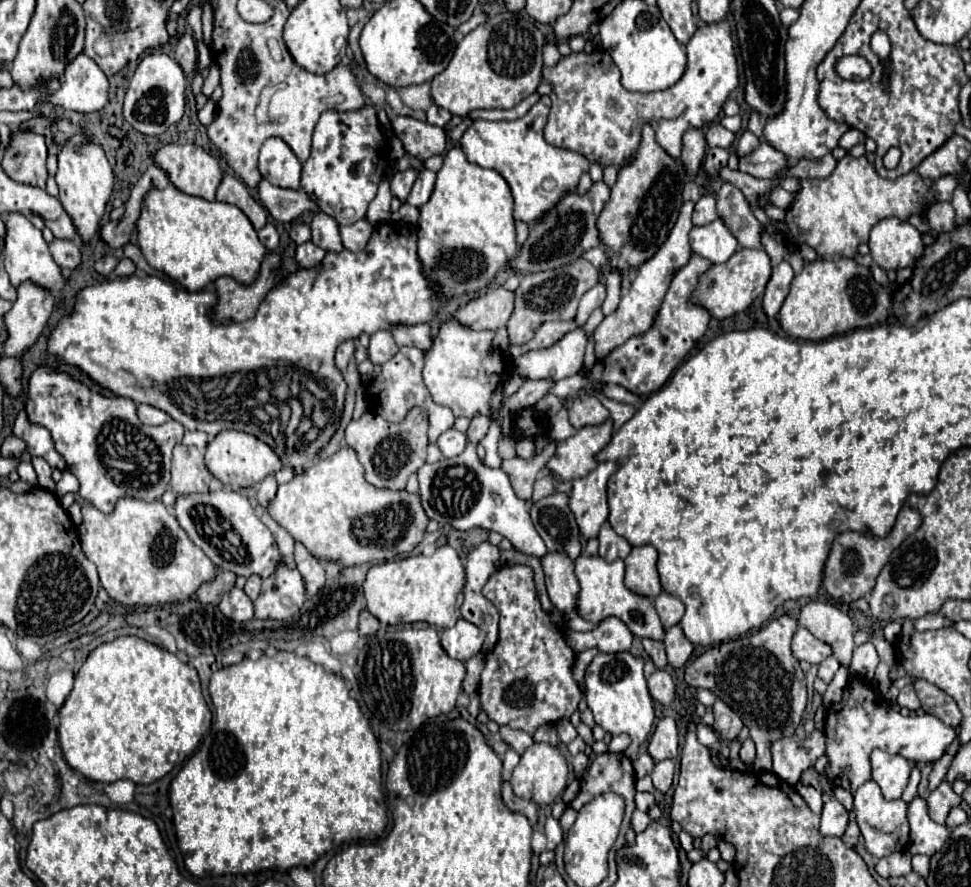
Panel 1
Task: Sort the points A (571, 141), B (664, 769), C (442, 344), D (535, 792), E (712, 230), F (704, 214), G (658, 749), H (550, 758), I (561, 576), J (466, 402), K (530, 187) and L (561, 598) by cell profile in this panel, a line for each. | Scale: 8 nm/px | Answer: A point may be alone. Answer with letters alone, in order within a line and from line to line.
A
B
C J
D H
E
F
G
I L
K

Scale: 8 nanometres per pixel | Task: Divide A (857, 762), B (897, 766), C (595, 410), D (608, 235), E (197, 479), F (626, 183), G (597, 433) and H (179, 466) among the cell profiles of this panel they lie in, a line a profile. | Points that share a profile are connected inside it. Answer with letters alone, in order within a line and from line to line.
A
B
C
D F
E H
G

